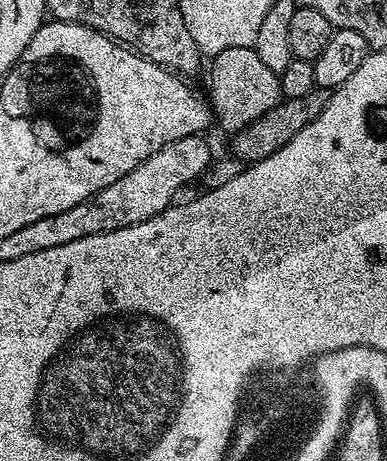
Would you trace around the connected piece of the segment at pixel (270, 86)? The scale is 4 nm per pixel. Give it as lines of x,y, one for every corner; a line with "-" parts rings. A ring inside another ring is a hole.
254,46
225,48
225,52
214,55
211,62
211,94
209,105
213,111
214,121
228,132
234,132
253,124
257,116
265,116
269,108
281,101
279,92
279,75
268,68
257,56

